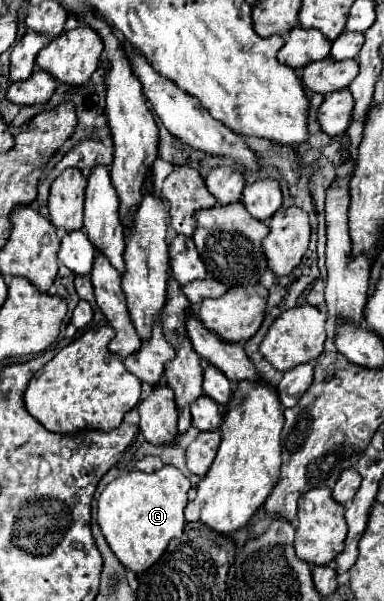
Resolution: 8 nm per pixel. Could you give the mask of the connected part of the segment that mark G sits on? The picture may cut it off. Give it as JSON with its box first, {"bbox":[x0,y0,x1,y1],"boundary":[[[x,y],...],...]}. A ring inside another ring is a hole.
{"bbox":[98,465,188,573],"boundary":[[[164,465],[152,473],[138,469],[126,471],[102,491],[98,499],[98,525],[106,535],[110,549],[126,569],[144,573],[160,559],[170,539],[182,535],[188,489],[188,477],[184,477],[174,465]]]}

